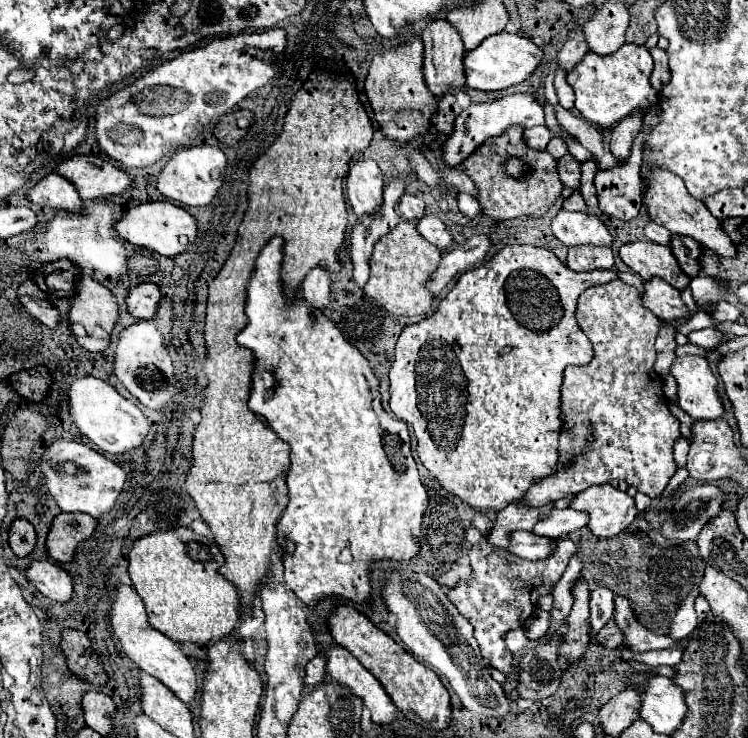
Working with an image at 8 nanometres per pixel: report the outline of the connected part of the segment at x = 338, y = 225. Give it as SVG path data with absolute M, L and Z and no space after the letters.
M315 71L297 95L291 99L289 113L285 117L285 127L279 139L255 161L249 171L249 209L239 227L235 247L217 273L217 277L209 285L207 299L207 319L205 319L205 341L207 341L207 363L205 373L209 377L209 387L205 391L205 403L201 407L201 423L193 435L193 465L187 477L187 491L197 503L203 519L215 535L215 541L221 545L225 553L225 565L219 569L229 581L237 585L241 593L243 607L251 607L251 591L261 579L269 573L271 567L271 547L275 541L275 525L281 513L287 507L287 487L285 487L285 471L289 469L289 447L281 443L275 431L257 419L253 411L249 411L247 401L251 395L251 377L253 377L253 351L241 347L235 337L245 329L245 295L251 273L255 271L255 259L259 251L265 247L265 241L279 235L283 237L283 263L281 263L281 283L283 295L293 299L299 291L299 285L313 267L325 267L329 273L339 273L343 269L339 251L345 245L345 229L347 229L347 209L343 201L343 179L349 171L349 163L353 155L365 151L373 137L373 127L369 117L359 101L359 93L355 89L355 79L347 77L341 81L337 75L329 75L325 71Z

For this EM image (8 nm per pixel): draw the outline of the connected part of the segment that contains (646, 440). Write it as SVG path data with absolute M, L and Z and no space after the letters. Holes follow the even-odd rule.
M615 279L605 285L589 287L579 295L577 323L593 343L595 357L589 365L565 369L565 379L561 387L561 407L565 413L565 427L563 427L565 431L561 431L559 439L561 467L557 469L555 475L531 487L523 503L533 507L545 505L549 501L565 497L567 493L581 493L593 485L605 485L609 483L609 479L623 479L629 485L637 487L637 491L647 493L649 497L657 497L667 487L667 483L677 470L673 446L677 437L680 437L679 425L681 425L679 419L669 411L667 401L663 399L661 379L653 369L655 365L653 343L659 333L659 319L649 309L643 307L641 293L635 287ZM587 433L593 433L597 439L593 447L585 447Z

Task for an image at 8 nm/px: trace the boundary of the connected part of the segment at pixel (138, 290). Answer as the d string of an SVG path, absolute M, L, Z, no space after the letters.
M141 283L127 297L129 313L137 319L153 319L163 303L163 293L155 283Z

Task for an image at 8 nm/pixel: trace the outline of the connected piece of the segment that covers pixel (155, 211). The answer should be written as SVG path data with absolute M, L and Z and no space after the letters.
M149 201L143 205L137 205L133 209L127 211L125 217L121 217L121 221L115 225L117 233L139 247L147 247L159 255L165 257L175 257L179 253L185 251L185 247L189 245L189 241L197 239L197 219L187 213L183 207L171 203L171 201Z

